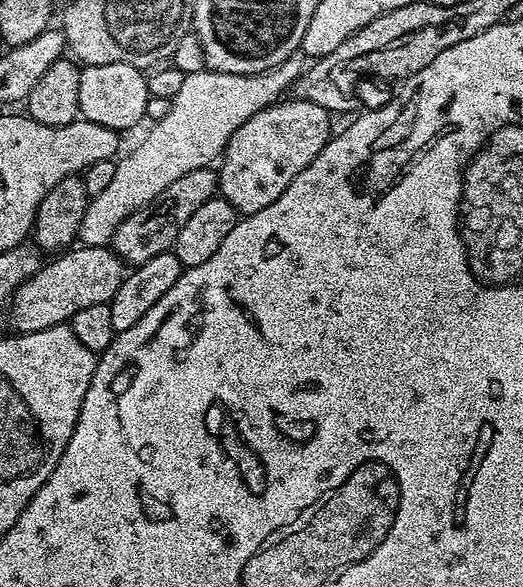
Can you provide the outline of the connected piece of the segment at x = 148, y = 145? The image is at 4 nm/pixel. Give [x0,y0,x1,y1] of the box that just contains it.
[79,51,307,246]

